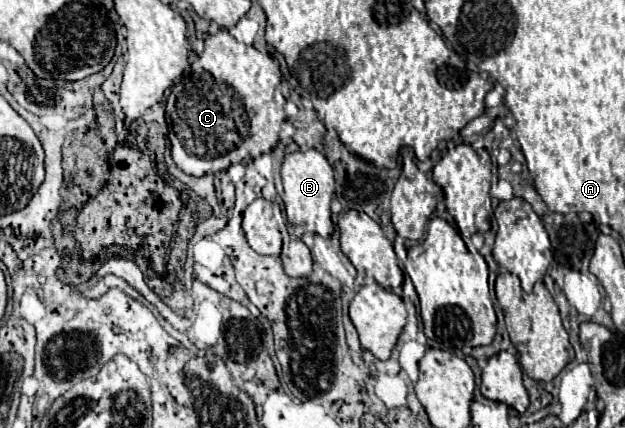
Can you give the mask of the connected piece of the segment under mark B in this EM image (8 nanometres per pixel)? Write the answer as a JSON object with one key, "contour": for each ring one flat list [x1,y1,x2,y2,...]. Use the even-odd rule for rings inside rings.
{"contour":[[296,151,286,155,282,165,282,183,284,183,284,209,292,225,300,225,306,233,316,233,320,237,330,237,334,231,330,219,330,201,334,193,334,173,326,157,316,151]]}

